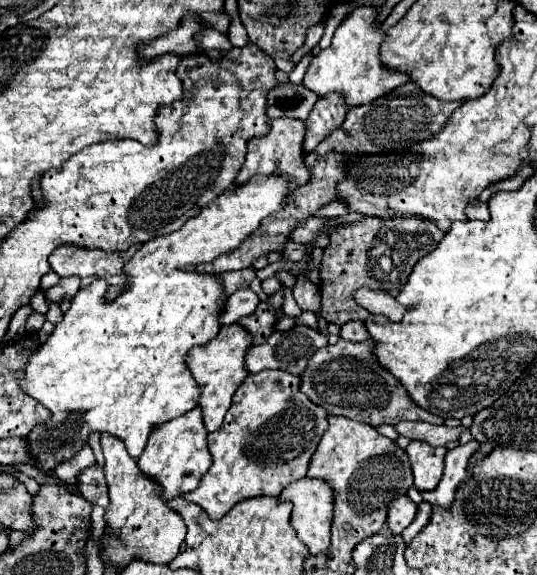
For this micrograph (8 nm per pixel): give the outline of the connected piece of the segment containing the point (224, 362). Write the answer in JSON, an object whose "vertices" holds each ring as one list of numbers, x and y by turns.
{"vertices":[[234,323,230,327,222,327,216,339,210,339,206,347,192,347,192,351,188,353,188,369,200,387,198,407,202,409,202,419,204,419,204,427,208,433,220,429,224,415,230,409,234,391,248,377,244,369,244,355,250,347,252,347,250,333]]}

